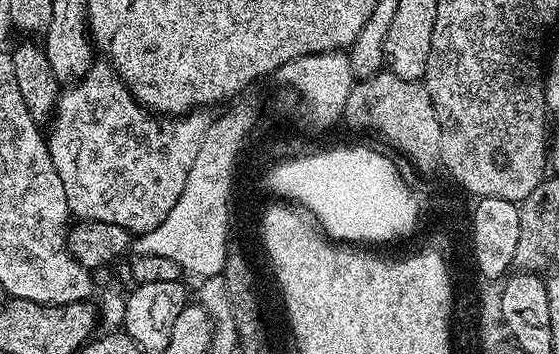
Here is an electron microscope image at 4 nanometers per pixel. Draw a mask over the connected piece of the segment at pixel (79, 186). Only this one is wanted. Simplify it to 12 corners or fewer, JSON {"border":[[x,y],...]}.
{"border":[[108,61],[47,130],[70,215],[158,228],[211,121],[158,116]]}

